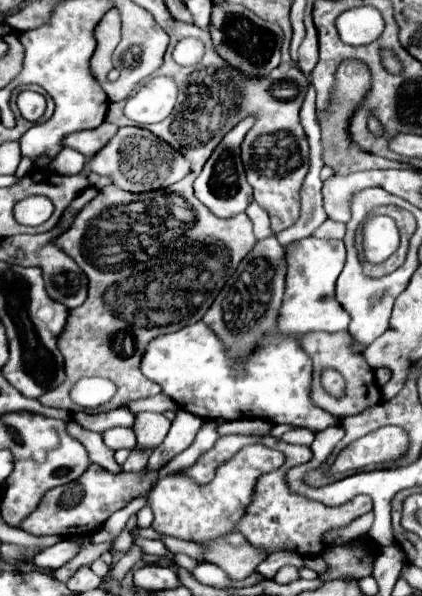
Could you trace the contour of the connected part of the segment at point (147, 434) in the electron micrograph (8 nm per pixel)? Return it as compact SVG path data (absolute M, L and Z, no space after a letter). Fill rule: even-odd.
M140 412L134 422L134 432L136 432L136 448L130 450L128 460L122 464L124 472L136 472L142 470L148 464L148 458L152 450L162 444L170 430L170 420L164 418L164 414L156 412Z

